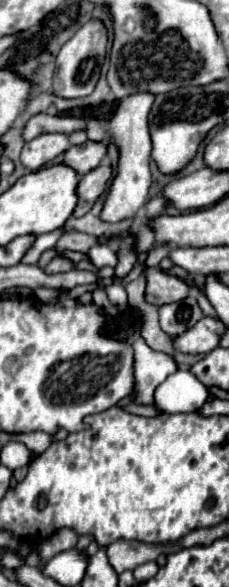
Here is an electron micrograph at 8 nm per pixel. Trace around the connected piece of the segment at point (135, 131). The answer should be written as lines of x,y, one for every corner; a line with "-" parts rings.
148,92
142,94
132,94
120,100
118,110
114,118
110,120
110,130
108,134
112,136
112,142
118,144
120,148
120,164
118,164
118,176
114,178
110,192
106,196
104,208
100,218
104,222
120,222
134,218
138,208
148,200
148,190
150,190
150,134
148,134
148,112
152,108
154,96

